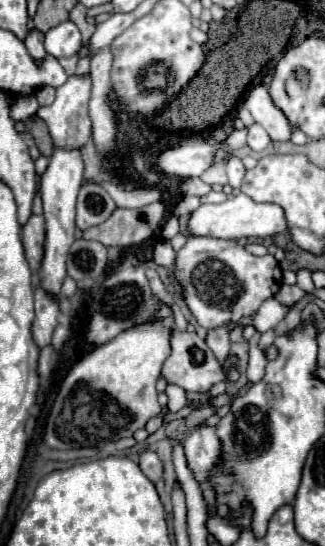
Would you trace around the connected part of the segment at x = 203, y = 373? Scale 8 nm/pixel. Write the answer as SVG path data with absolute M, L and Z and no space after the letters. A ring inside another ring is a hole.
M177 329L171 331L171 355L163 363L161 377L169 385L177 385L177 387L185 389L187 393L193 393L193 391L209 391L213 383L225 379L225 375L221 371L221 365L215 361L215 357L213 357L211 349L207 347L205 339L201 339L195 333L177 331Z

